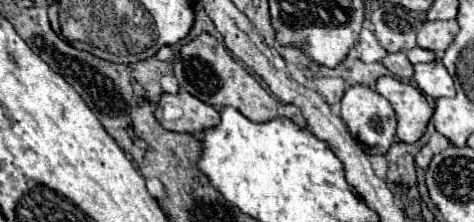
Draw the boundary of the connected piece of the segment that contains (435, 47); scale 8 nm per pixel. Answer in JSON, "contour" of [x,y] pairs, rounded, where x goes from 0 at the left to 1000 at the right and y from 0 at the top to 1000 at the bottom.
{"contour":[[[962,86],[903,95],[882,140],[882,203],[890,221],[907,221],[916,239],[920,230],[941,230],[945,203],[954,194],[954,176],[962,167],[962,140],[966,140]]]}

